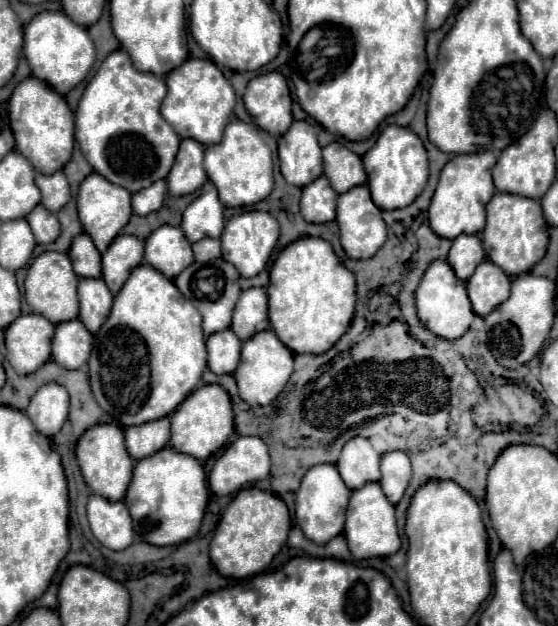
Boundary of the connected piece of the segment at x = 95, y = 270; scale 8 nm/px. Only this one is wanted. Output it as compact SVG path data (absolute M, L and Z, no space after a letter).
M85 233L77 235L73 239L73 245L69 249L69 257L73 263L73 269L79 277L99 277L99 257L101 253L95 249L91 237Z

